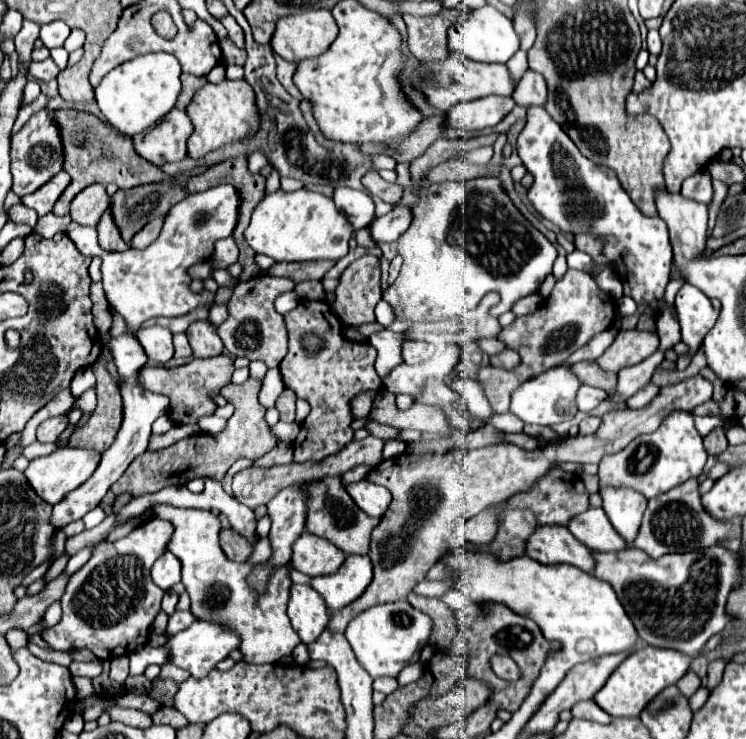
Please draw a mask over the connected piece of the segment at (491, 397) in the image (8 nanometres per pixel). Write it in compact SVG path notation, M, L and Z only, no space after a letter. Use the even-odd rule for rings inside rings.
M569 269L567 275L555 283L555 289L543 303L541 311L535 311L535 315L525 315L515 319L511 325L503 327L501 333L497 335L497 339L503 341L507 347L517 349L521 363L509 371L505 369L495 371L495 367L479 369L477 373L479 385L483 387L491 409L495 413L507 413L511 403L511 393L521 383L565 363L567 357L575 353L579 347L587 345L591 337L609 329L613 319L615 319L615 305L611 303L611 297L599 291L595 279L589 273Z

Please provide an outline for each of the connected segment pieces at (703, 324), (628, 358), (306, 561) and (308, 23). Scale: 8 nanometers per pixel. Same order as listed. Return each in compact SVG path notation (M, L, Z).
M683 285L675 299L677 317L681 323L681 339L695 353L703 343L705 333L715 325L719 316L709 297L693 285Z
M639 329L619 331L615 341L605 349L605 353L597 359L601 369L617 373L623 367L631 367L647 359L659 347L657 333L647 333Z
M307 531L293 545L291 565L293 565L293 569L297 569L309 577L331 575L343 565L343 561L345 561L345 553L339 547L335 547L331 541L311 535Z
M317 9L279 19L271 47L285 61L299 63L325 53L335 37L337 25L331 11Z

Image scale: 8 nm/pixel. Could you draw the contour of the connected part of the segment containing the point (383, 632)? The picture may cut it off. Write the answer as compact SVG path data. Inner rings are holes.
M407 601L373 605L361 611L355 617L355 621L351 621L345 629L345 637L353 647L357 661L373 679L383 675L397 677L407 663L415 663L419 659L419 651L427 645L429 633L431 633L431 619L425 613L413 609ZM377 607L379 607L379 621L377 621Z

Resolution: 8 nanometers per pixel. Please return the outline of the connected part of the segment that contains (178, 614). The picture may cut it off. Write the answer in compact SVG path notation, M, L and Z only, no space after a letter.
M175 611L171 617L169 617L169 625L167 625L167 633L169 635L175 635L183 629L187 629L191 623L193 623L193 613L191 611Z

